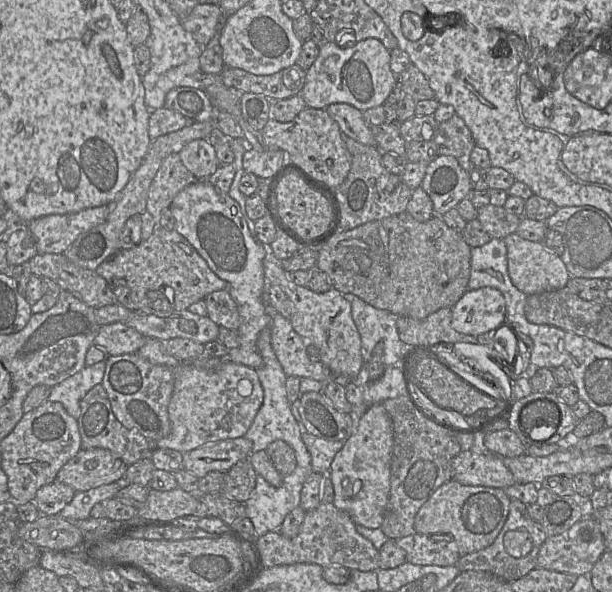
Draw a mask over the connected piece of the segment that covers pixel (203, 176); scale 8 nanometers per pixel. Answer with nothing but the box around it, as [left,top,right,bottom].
[178,139,219,180]

